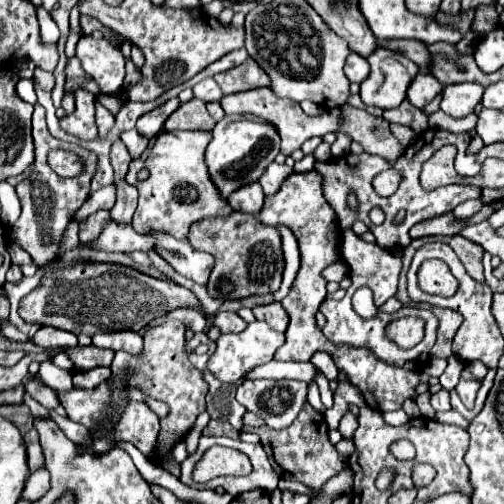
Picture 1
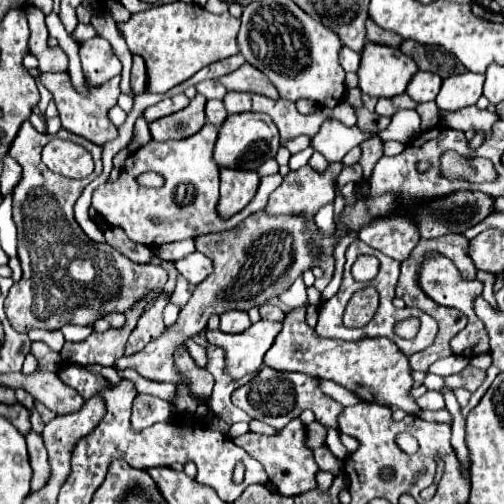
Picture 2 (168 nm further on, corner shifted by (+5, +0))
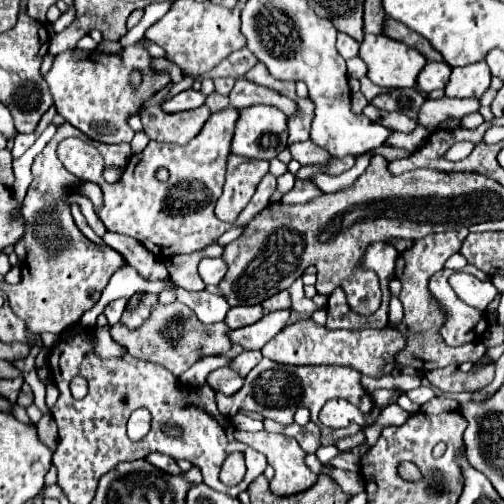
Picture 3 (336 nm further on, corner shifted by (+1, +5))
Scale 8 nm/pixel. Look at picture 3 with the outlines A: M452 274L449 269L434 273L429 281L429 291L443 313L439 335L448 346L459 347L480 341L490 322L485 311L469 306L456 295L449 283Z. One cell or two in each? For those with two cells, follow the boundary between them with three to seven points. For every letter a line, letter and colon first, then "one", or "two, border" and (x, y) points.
A: one

